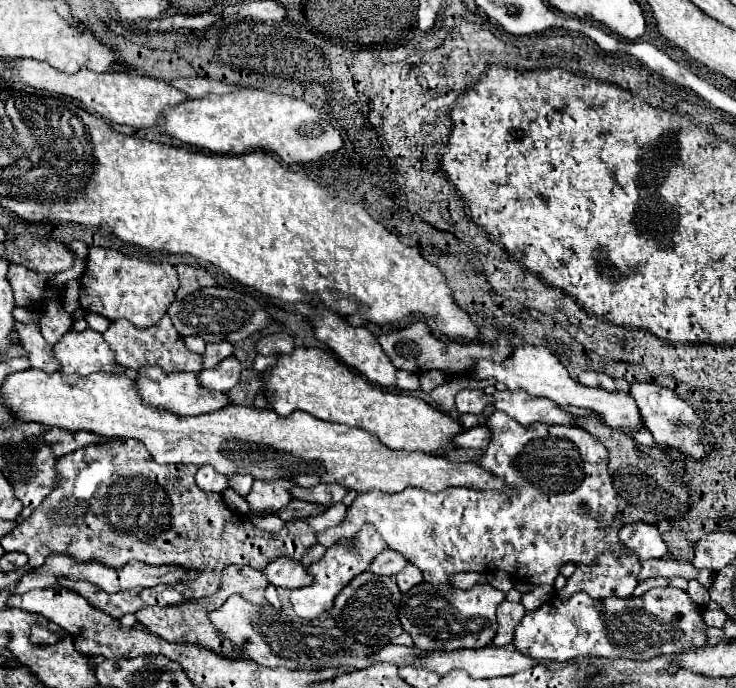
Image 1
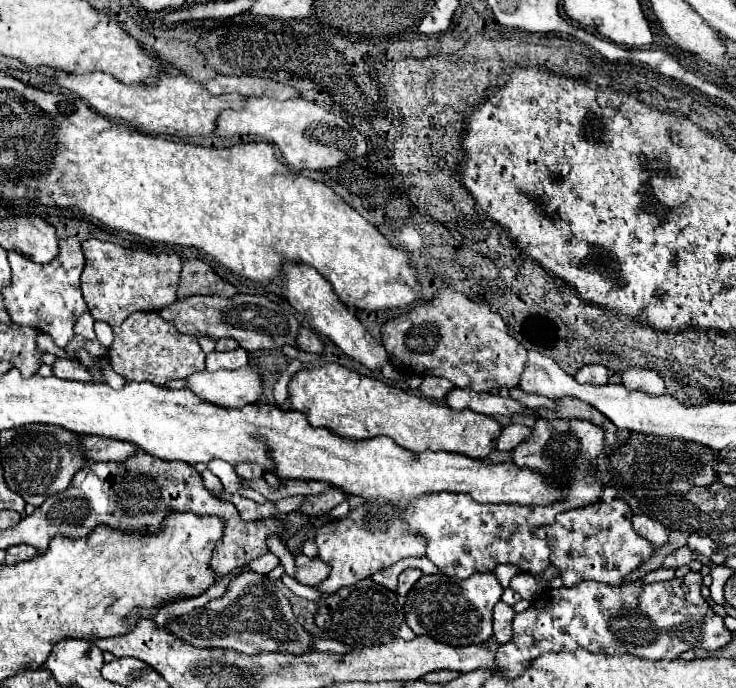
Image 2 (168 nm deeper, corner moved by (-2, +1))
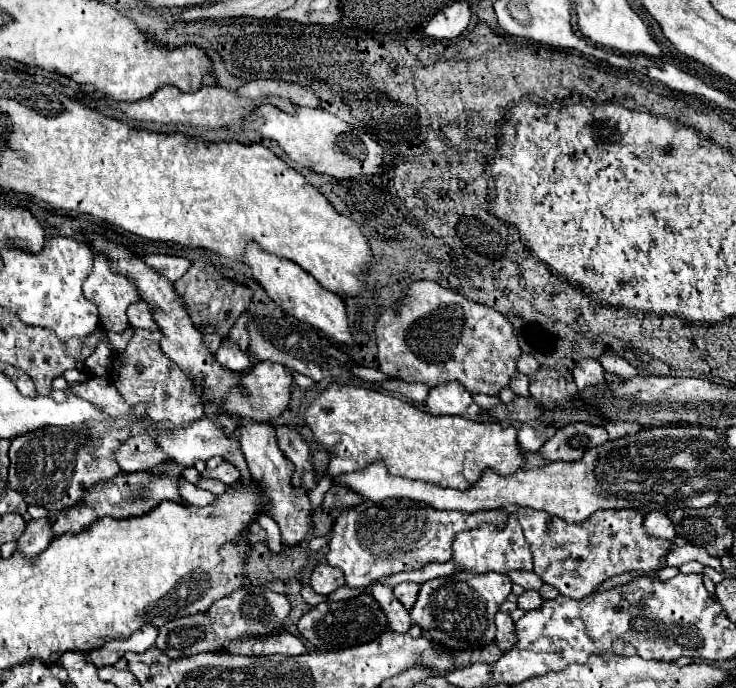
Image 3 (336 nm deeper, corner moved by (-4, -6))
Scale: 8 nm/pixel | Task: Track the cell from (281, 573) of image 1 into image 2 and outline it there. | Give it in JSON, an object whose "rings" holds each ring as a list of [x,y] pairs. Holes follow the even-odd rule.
{"rings":[[[297,556],[295,558],[295,580],[307,586],[317,586],[323,578],[327,578],[329,570],[325,562],[319,562],[319,558],[307,558]]]}

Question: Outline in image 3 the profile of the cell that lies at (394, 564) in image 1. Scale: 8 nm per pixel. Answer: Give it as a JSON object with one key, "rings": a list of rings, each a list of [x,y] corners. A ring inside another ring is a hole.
{"rings":[[[381,583],[373,585],[373,599],[379,603],[379,607],[383,609],[385,617],[387,617],[387,625],[397,631],[397,633],[407,633],[413,625],[409,611],[397,601],[397,597],[393,595],[393,589]]]}

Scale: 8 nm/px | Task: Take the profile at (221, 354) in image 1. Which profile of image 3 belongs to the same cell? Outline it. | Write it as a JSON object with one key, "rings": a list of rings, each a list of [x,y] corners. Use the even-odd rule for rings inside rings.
{"rings":[[[247,309],[239,319],[237,319],[237,323],[233,325],[233,329],[231,329],[231,333],[229,333],[229,341],[235,341],[243,351],[247,351],[247,347],[249,347],[249,331],[247,331],[247,319],[251,317],[251,309]]]}

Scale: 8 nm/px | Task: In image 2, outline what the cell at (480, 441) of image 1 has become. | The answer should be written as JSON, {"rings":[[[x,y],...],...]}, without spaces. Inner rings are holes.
{"rings":[[[521,424],[503,426],[499,436],[495,438],[495,450],[513,450],[519,442],[523,442],[523,438],[527,438],[529,432],[531,432],[531,428],[521,426]]]}

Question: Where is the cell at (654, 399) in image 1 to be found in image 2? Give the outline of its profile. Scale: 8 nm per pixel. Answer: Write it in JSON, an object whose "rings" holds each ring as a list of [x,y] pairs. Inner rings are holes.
{"rings":[[[629,368],[621,374],[623,386],[627,390],[641,390],[651,396],[663,396],[665,394],[665,382],[655,370],[643,370],[643,368]]]}

